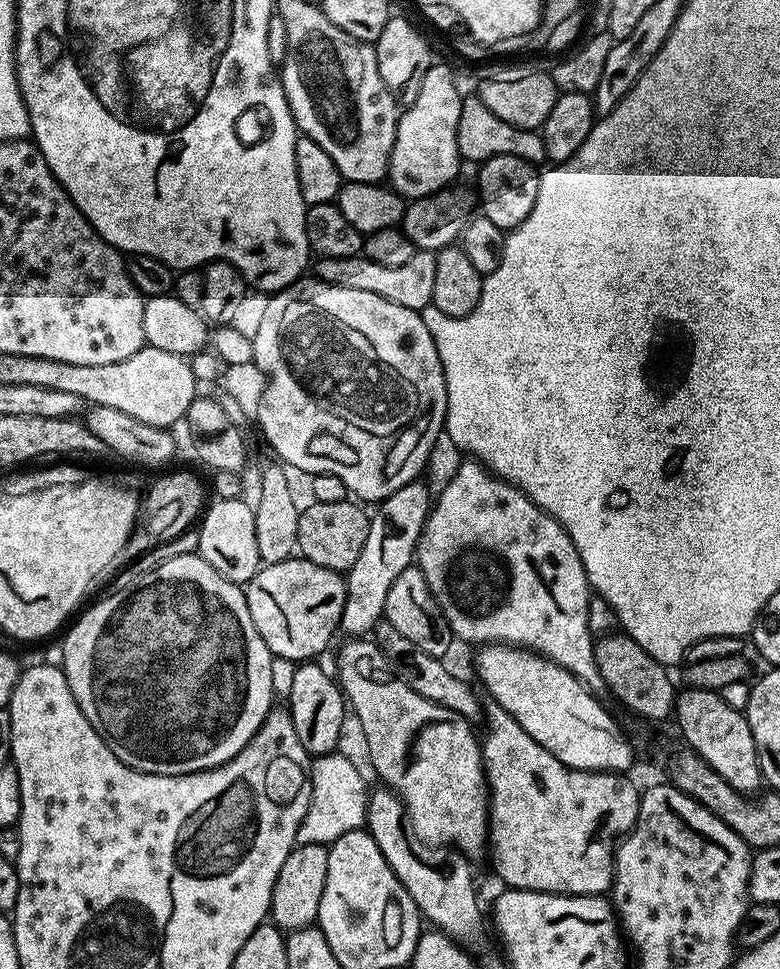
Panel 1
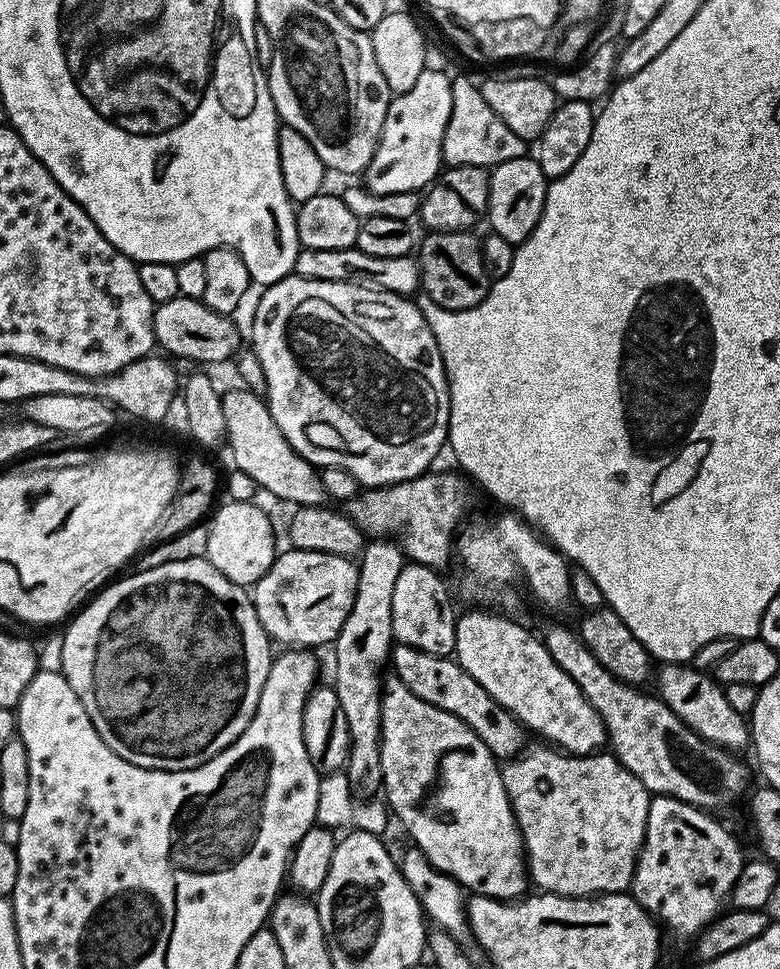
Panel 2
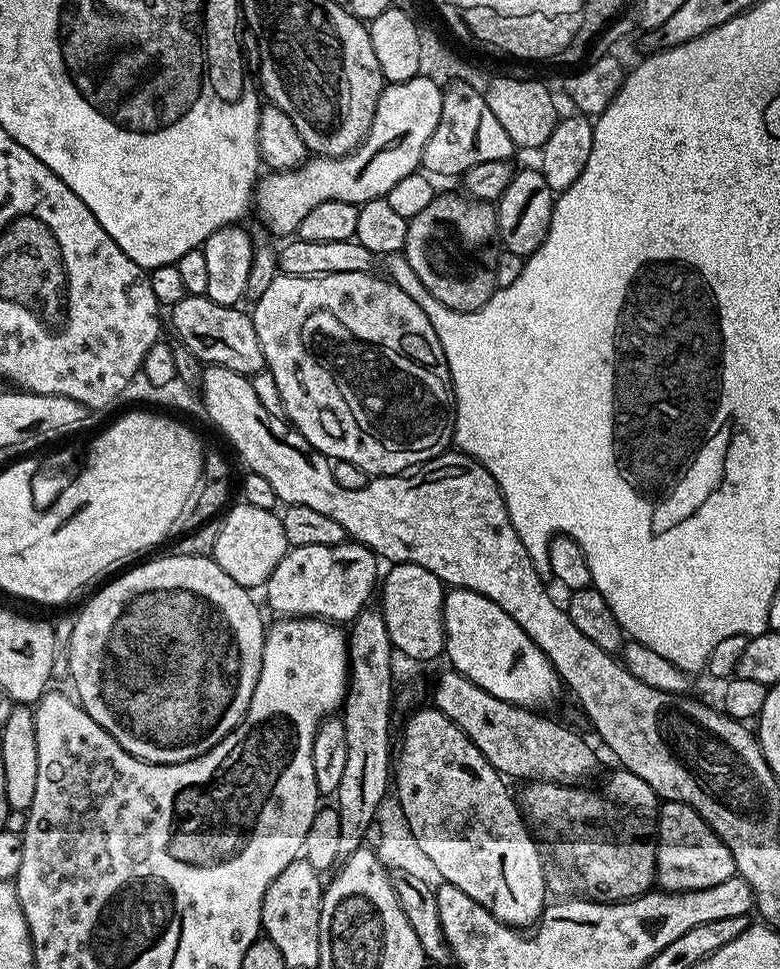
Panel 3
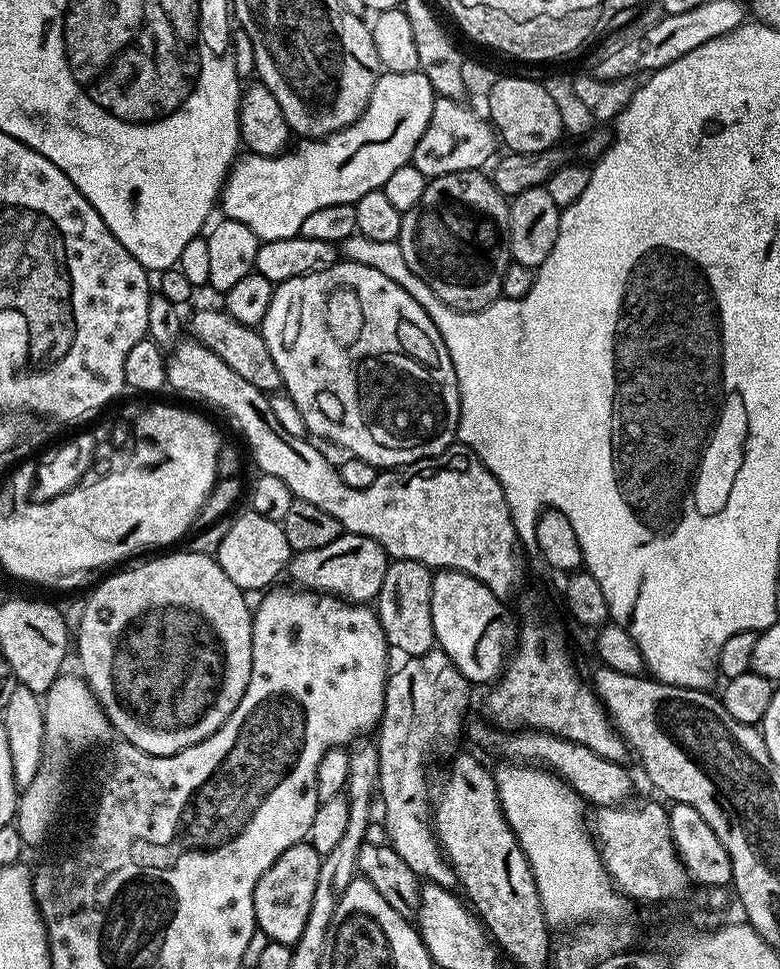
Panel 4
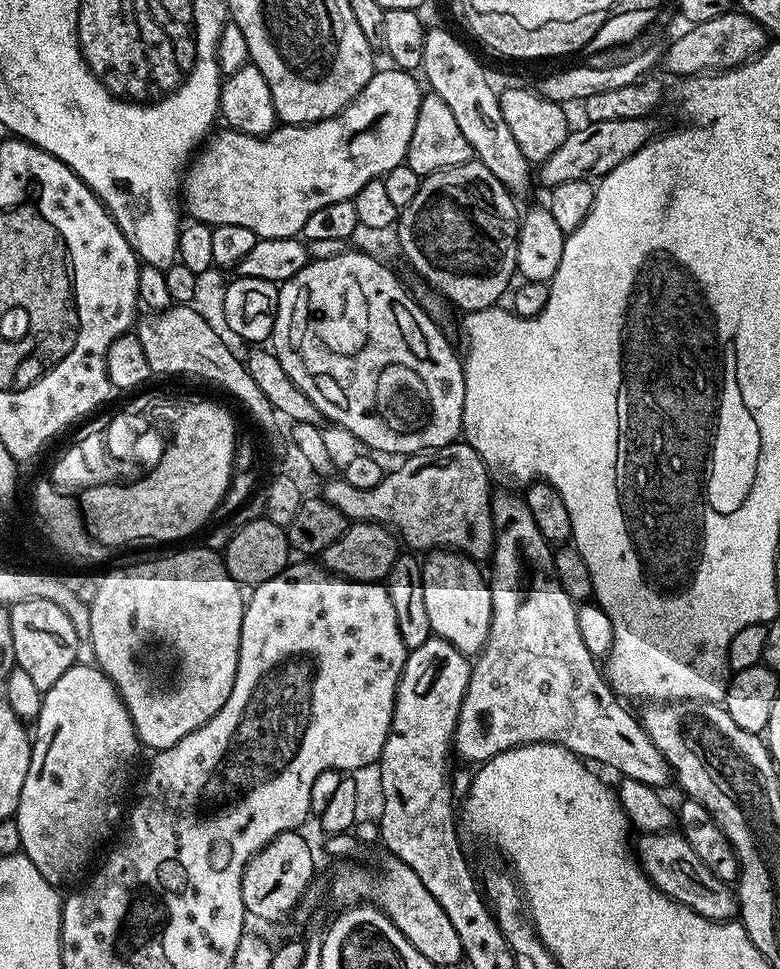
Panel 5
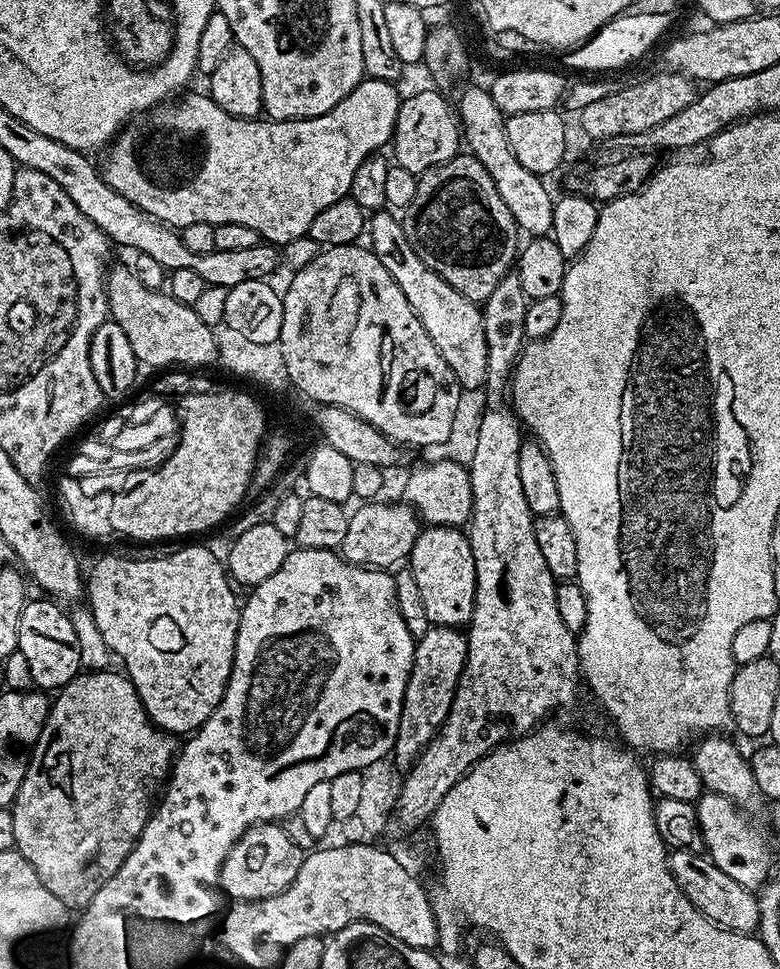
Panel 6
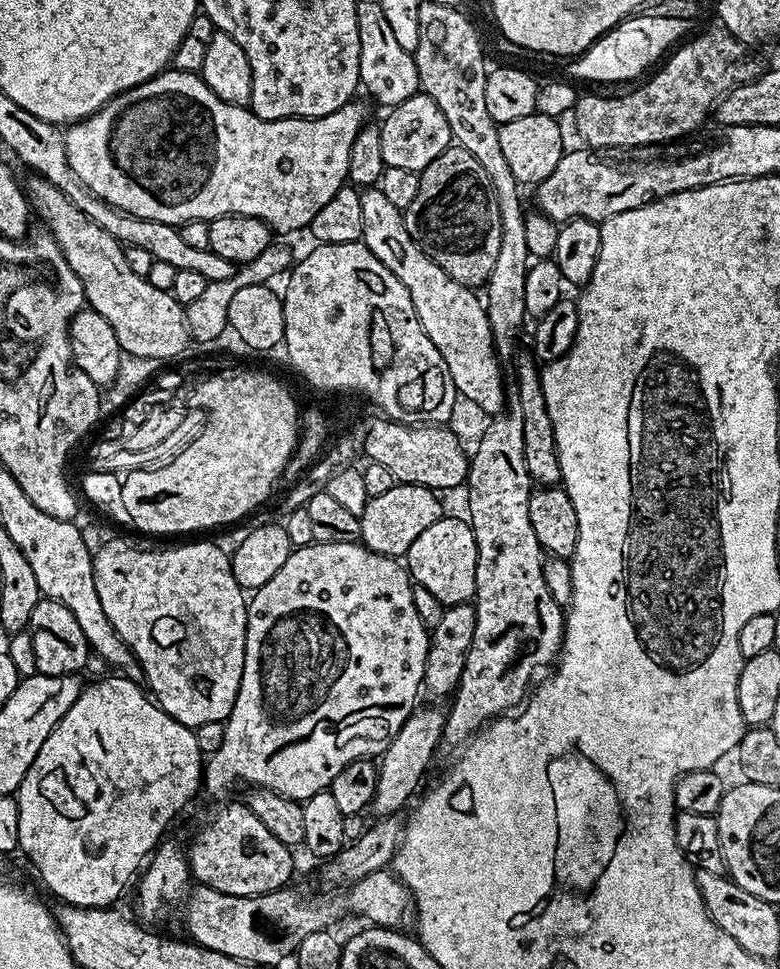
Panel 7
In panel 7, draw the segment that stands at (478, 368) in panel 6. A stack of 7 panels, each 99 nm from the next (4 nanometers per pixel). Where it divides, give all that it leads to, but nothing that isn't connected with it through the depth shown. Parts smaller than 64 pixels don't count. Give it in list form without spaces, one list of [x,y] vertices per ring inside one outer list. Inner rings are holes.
[[[368,186],[360,192],[362,202],[362,230],[364,231],[362,242],[406,286],[410,294],[410,302],[414,302],[414,310],[418,314],[418,322],[422,322],[422,330],[426,330],[426,338],[438,346],[438,354],[442,354],[442,362],[446,362],[446,370],[450,370],[450,378],[454,382],[459,395],[470,398],[475,405],[482,406],[489,414],[496,414],[505,407],[506,395],[504,396],[504,376],[500,373],[502,362],[496,357],[496,347],[490,334],[490,322],[484,309],[484,300],[476,297],[477,293],[473,289],[467,288],[465,284],[454,282],[438,262],[434,262],[421,250],[418,242],[410,238],[410,234],[404,225],[404,213],[398,206],[393,206],[382,194],[379,186]]]

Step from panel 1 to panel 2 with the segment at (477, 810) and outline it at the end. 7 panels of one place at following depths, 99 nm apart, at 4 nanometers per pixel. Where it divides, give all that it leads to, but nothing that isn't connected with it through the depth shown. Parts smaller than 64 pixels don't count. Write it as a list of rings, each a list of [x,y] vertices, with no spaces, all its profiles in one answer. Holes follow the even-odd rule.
[[[392,682],[389,688],[387,685],[383,689],[380,698],[380,765],[382,766],[382,796],[387,807],[394,813],[395,819],[396,816],[400,819],[401,826],[408,831],[409,838],[416,843],[413,845],[439,872],[453,876],[460,887],[469,893],[489,896],[495,900],[519,900],[529,891],[530,877],[524,858],[524,839],[520,833],[512,803],[506,794],[501,765],[486,746],[486,742],[482,742],[482,738],[478,738],[478,734],[474,734],[474,730],[470,730],[466,722],[454,718],[454,714],[446,714],[446,710],[438,710],[438,706],[430,706],[430,702],[422,702],[422,698],[418,698],[404,684]]]

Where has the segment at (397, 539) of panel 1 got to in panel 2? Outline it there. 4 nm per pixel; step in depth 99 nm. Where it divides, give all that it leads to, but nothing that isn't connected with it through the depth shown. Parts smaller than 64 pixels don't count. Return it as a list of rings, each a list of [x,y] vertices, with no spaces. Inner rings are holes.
[[[376,538],[363,549],[358,560],[360,573],[358,590],[354,594],[354,606],[350,606],[350,614],[346,614],[346,622],[342,622],[342,630],[334,641],[334,649],[336,648],[334,687],[338,694],[338,702],[342,702],[342,710],[346,713],[346,722],[350,730],[346,775],[353,792],[360,798],[375,797],[382,788],[380,671],[389,663],[394,647],[390,605],[394,599],[394,586],[398,582],[398,574],[402,574],[405,563],[403,547],[395,539]]]

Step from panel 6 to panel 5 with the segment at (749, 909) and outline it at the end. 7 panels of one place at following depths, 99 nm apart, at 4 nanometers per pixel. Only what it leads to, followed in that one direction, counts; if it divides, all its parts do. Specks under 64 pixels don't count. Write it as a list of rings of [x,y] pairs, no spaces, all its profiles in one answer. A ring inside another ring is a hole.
[[[676,830],[650,832],[639,837],[638,859],[640,867],[648,875],[649,880],[659,892],[666,894],[672,900],[677,900],[682,906],[694,910],[702,918],[717,922],[728,922],[737,915],[738,897],[733,885],[727,880],[718,878],[694,854],[687,835],[676,833]]]

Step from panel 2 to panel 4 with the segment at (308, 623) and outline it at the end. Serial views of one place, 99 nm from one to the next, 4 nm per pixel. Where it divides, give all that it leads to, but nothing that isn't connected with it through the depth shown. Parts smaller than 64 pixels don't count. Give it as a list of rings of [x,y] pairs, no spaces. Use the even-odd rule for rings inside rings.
[[[349,532],[334,538],[330,546],[295,553],[290,561],[290,576],[292,572],[296,579],[293,581],[309,592],[327,592],[345,602],[372,602],[382,590],[382,578],[386,578],[389,563],[388,553],[374,538]]]

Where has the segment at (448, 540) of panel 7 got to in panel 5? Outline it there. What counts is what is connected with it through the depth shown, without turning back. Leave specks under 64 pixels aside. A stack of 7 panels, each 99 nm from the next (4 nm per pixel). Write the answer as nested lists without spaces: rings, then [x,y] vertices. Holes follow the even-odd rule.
[[[432,550],[423,557],[422,594],[426,594],[426,615],[430,617],[432,635],[440,636],[450,642],[463,656],[472,658],[484,649],[486,638],[490,634],[492,621],[492,590],[489,581],[480,573],[481,565],[464,556],[461,552],[451,550]]]

